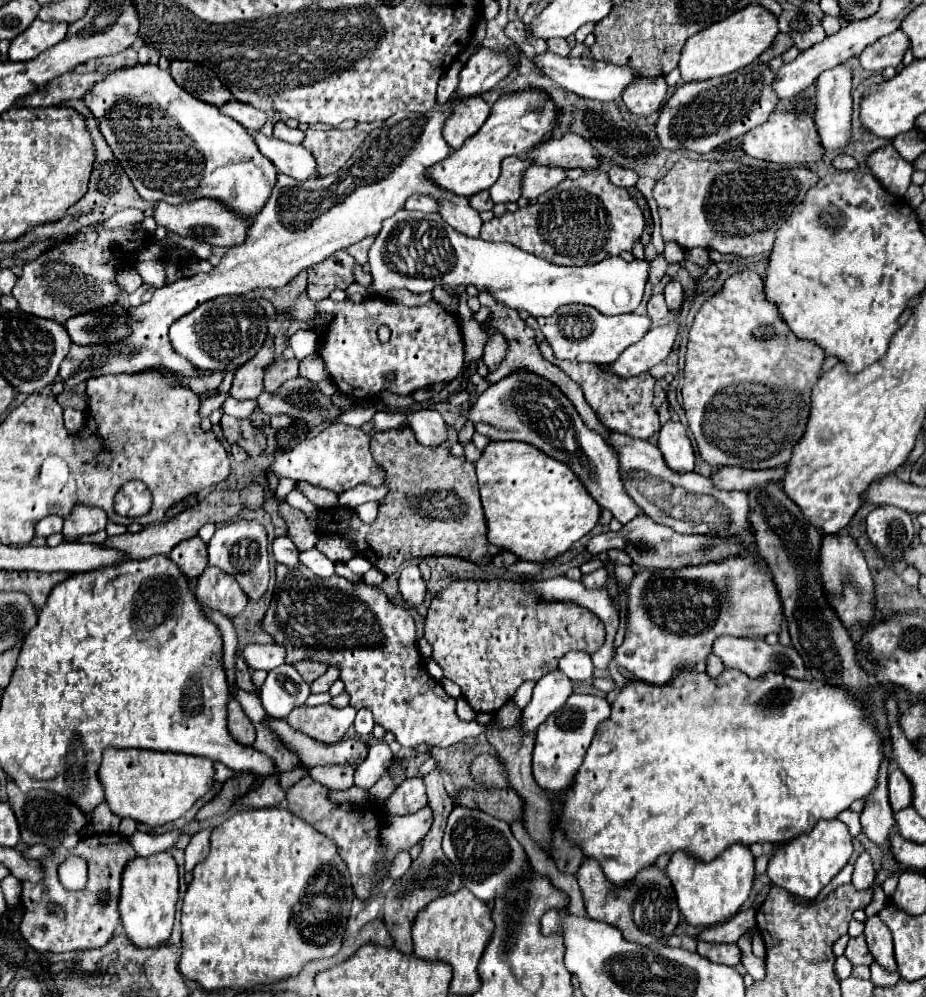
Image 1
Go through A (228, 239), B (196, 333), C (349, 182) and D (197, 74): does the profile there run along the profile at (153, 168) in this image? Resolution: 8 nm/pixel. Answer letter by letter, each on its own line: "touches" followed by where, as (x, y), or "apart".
A: touches (210, 198)
B: apart
C: touches (268, 197)
D: touches (190, 93)

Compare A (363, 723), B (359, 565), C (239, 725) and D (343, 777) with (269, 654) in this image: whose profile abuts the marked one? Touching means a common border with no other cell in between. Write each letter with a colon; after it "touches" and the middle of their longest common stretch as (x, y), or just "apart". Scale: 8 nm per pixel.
A: apart
B: apart
C: apart
D: apart

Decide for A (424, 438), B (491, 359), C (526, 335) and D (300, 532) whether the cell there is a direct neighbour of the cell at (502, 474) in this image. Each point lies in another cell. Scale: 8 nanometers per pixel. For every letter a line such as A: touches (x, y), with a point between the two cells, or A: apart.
A: apart
B: apart
C: apart
D: touches (483, 511)

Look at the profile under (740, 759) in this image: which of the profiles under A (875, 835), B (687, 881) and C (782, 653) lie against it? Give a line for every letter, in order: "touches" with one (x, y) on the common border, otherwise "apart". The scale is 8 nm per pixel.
A: touches (876, 779)
B: touches (714, 857)
C: touches (765, 673)

